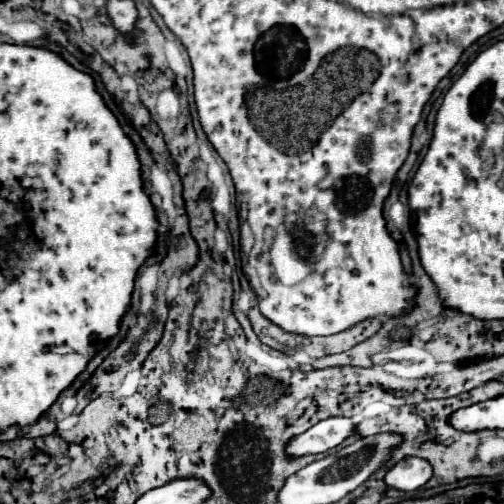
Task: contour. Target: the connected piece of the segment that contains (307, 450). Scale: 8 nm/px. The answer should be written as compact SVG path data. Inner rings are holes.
M328 417L308 431L294 435L286 447L284 453L288 459L298 459L304 455L318 455L326 453L334 447L338 447L346 437L354 433L354 425L346 417Z

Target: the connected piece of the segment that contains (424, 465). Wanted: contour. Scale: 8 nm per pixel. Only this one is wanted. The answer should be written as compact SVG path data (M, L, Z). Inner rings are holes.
M404 457L384 475L384 483L392 489L414 491L432 477L432 467L420 457Z

